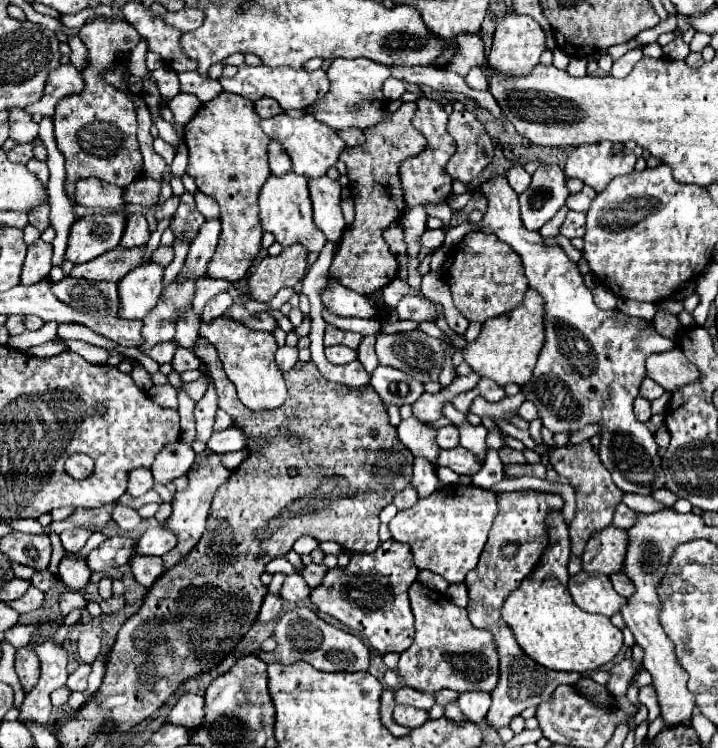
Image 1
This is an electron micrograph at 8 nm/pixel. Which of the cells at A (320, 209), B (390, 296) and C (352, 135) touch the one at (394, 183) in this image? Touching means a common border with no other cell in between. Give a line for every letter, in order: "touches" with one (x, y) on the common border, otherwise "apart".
A: touches (342, 234)
B: touches (389, 283)
C: touches (359, 144)

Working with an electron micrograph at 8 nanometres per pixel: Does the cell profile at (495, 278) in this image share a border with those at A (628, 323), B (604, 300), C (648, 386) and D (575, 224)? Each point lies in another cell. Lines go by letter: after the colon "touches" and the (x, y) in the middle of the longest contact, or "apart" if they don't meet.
A: touches (504, 243)
B: apart
C: apart
D: apart

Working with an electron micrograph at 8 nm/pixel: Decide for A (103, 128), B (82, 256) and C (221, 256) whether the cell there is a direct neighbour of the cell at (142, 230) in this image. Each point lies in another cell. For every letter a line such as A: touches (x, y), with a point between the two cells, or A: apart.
A: apart
B: touches (124, 230)
C: apart

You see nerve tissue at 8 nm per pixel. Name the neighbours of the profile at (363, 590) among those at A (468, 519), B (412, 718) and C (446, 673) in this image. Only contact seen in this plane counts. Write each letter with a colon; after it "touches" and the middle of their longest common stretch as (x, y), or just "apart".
A: touches (409, 548)
B: apart
C: touches (413, 618)

